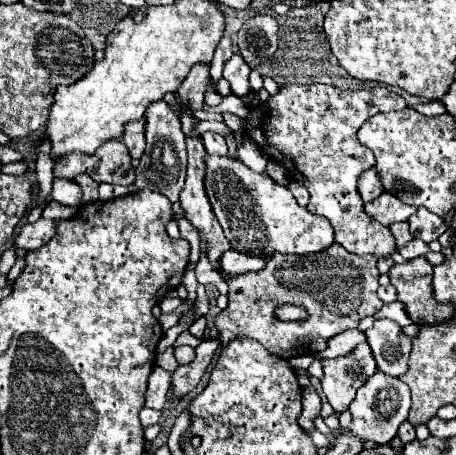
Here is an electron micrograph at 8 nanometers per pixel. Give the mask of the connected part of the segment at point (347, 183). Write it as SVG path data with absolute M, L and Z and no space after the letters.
M285 85L267 103L251 109L247 123L259 133L247 133L273 161L283 165L293 181L309 189L309 211L329 219L335 241L357 255L391 257L397 249L389 227L369 219L357 191L357 179L375 165L373 153L357 141L357 129L375 113L405 109L405 99L387 87L341 91L331 85Z

